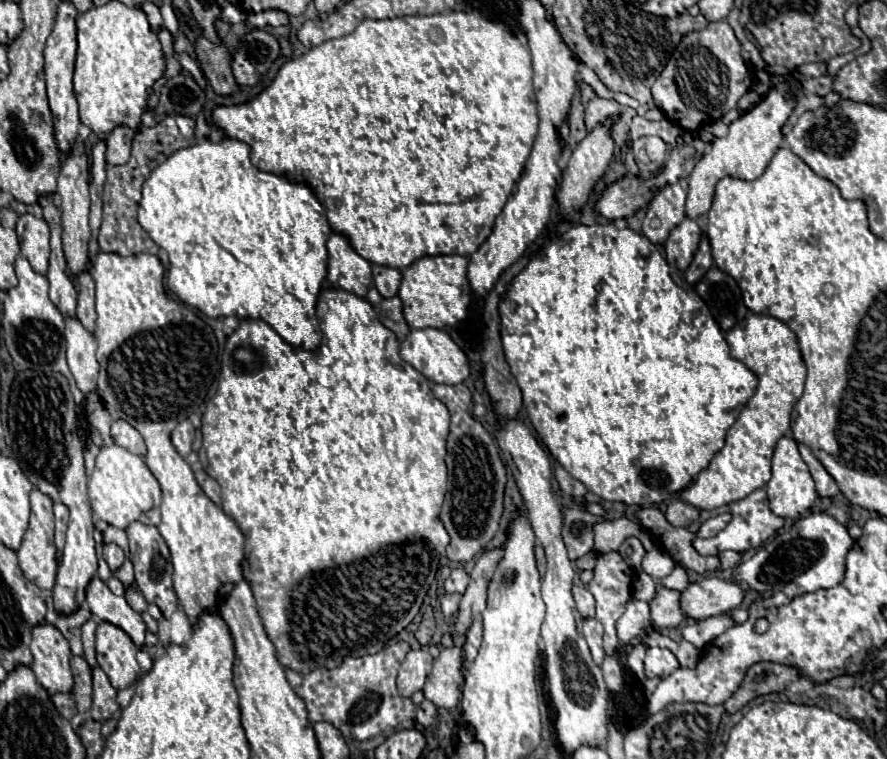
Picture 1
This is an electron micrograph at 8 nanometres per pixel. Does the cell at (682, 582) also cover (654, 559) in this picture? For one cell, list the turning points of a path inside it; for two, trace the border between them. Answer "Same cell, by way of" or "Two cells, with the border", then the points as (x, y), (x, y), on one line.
Two cells, with the border (655, 580), (665, 578), (665, 576), (669, 576), (669, 574), (671, 574), (671, 572), (673, 572), (673, 570), (675, 569), (676, 563)

